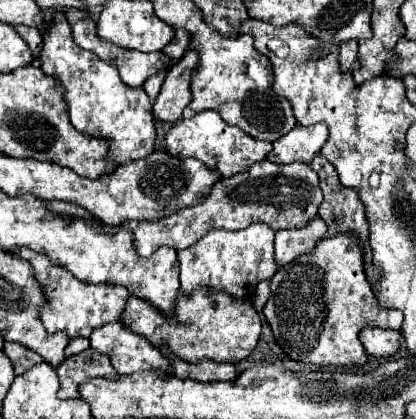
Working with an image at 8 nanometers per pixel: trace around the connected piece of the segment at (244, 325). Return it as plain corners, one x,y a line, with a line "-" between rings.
195,290
191,296
179,292
175,318
163,318
155,306
147,306
141,298
129,298
121,322
155,346
167,342
171,352
185,362
209,358
215,362
237,364
253,352
261,334
261,320
249,298
233,300
229,294
211,294
211,290

